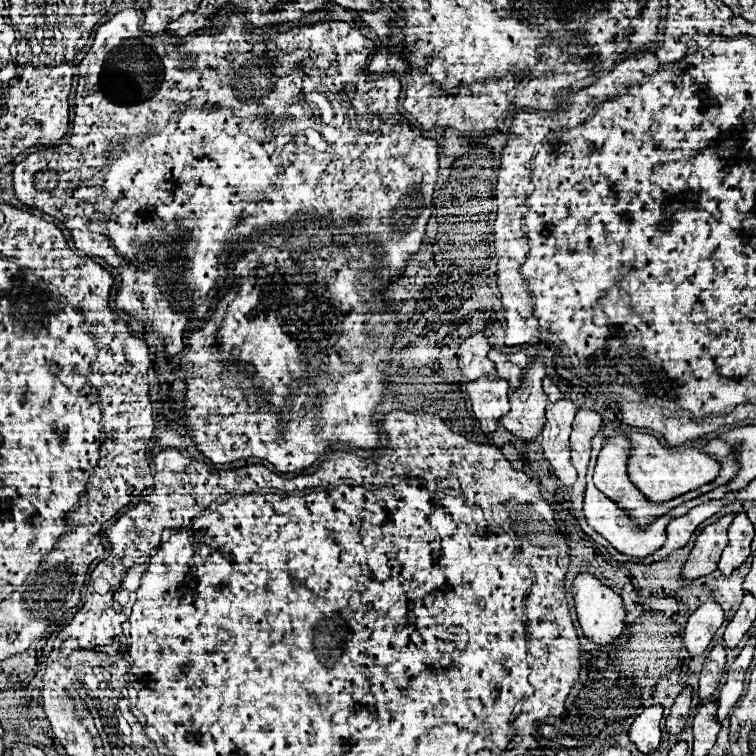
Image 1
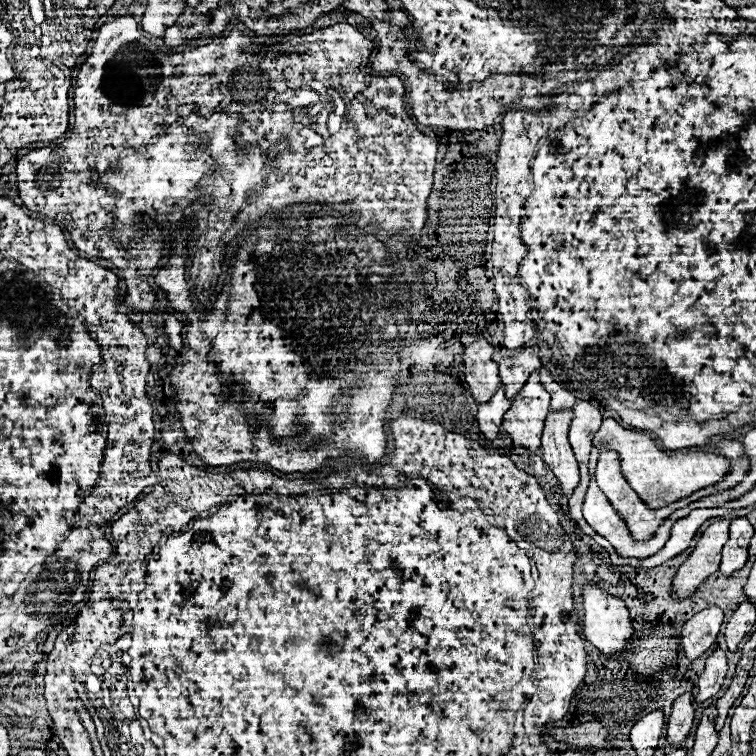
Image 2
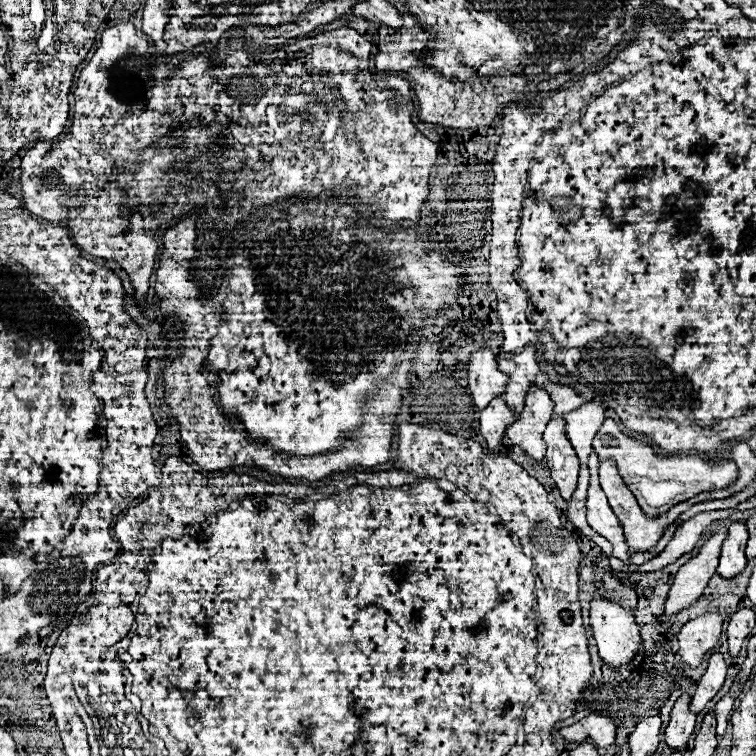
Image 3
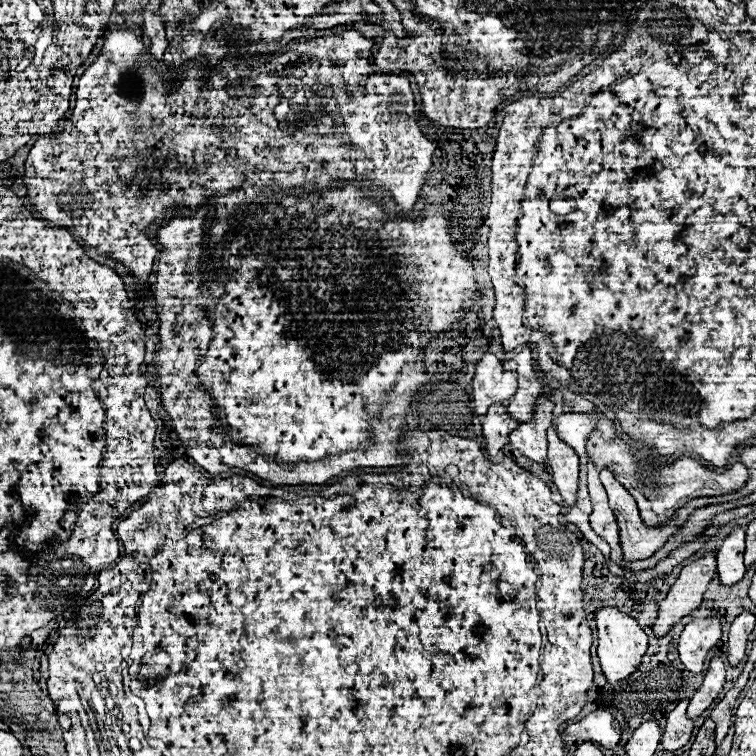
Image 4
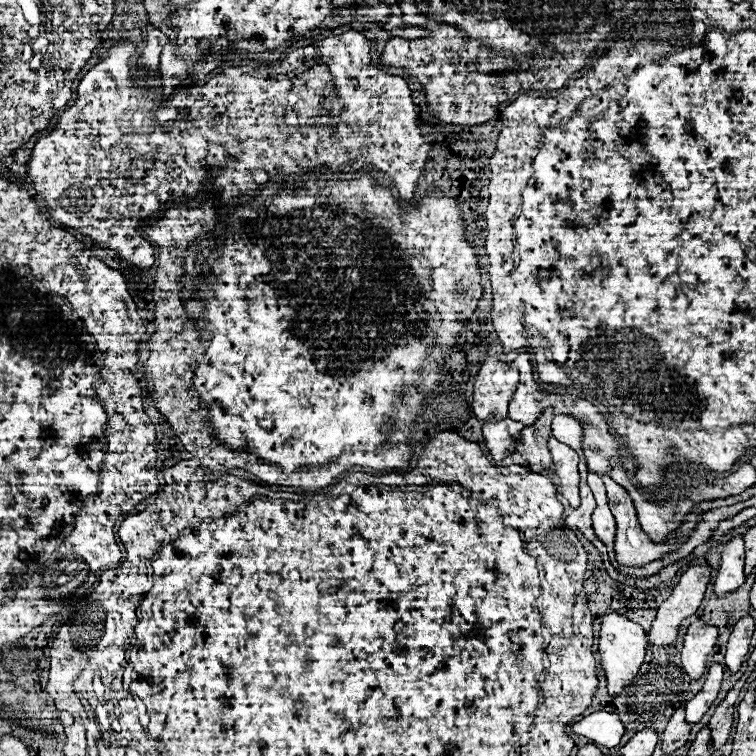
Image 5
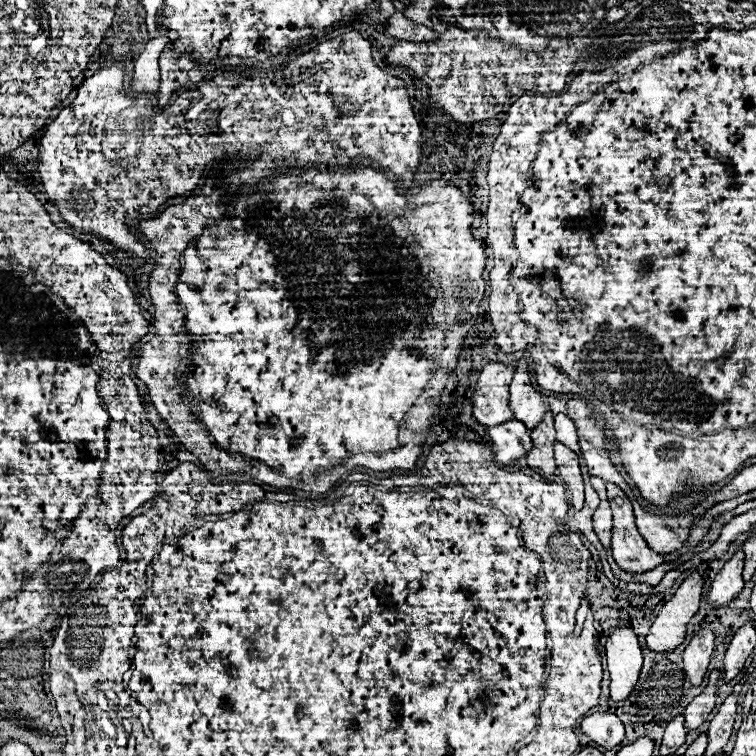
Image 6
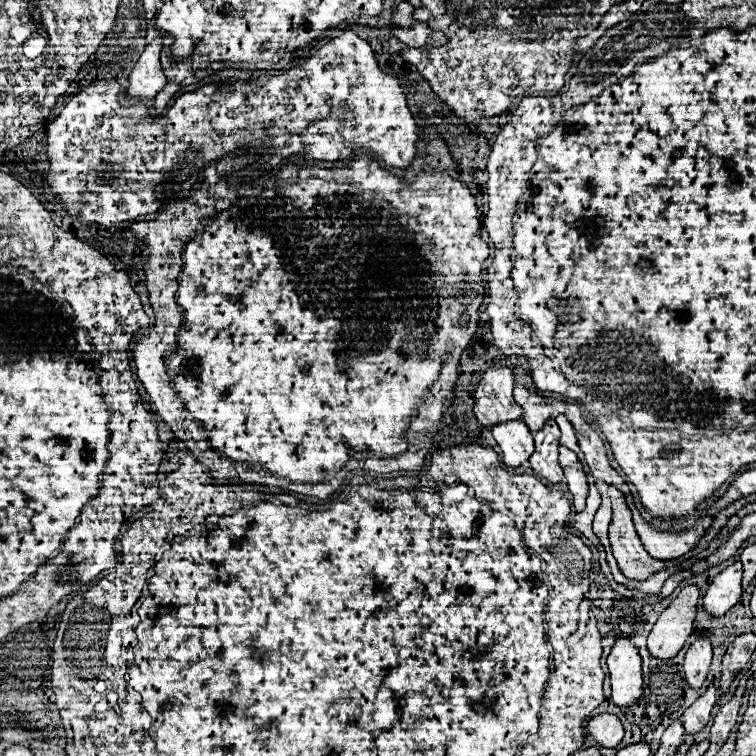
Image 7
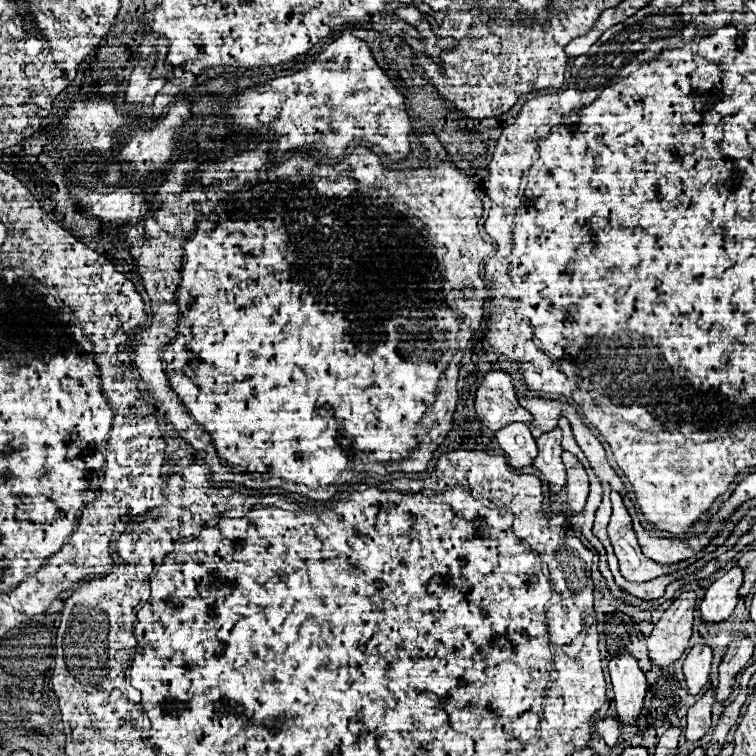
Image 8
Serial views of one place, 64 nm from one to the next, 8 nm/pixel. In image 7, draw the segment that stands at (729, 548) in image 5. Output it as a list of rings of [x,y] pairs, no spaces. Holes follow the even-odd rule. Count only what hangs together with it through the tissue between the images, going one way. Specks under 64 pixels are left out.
[[[738,560],[710,582],[702,606],[712,616],[722,616],[740,600],[740,596],[742,596],[742,562]]]

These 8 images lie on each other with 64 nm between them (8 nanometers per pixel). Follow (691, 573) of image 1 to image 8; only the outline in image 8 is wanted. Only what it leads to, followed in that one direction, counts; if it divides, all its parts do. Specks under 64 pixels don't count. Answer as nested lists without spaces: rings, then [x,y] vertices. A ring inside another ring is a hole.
[[[682,592],[654,626],[648,638],[648,652],[654,664],[670,666],[682,656],[692,634],[696,594]]]

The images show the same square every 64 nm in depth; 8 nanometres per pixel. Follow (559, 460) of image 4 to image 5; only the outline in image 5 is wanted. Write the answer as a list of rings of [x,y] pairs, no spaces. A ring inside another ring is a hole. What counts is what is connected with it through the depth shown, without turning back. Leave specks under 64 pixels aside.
[[[550,436],[550,440],[548,440],[548,448],[552,452],[552,470],[558,476],[558,492],[570,502],[572,508],[576,508],[578,500],[580,500],[578,454],[570,446],[558,442],[554,436]]]

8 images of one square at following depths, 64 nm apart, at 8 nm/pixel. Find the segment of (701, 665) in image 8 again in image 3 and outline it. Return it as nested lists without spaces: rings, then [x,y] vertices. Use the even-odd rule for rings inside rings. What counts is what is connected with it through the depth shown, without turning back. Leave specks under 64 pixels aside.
[[[706,612],[686,622],[678,634],[682,660],[692,668],[696,668],[702,662],[704,654],[718,644],[720,630],[722,630],[722,616],[718,612]]]

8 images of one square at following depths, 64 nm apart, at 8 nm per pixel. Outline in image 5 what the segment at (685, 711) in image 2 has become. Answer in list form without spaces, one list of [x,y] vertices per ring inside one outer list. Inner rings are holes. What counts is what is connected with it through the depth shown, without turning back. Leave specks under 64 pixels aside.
[[[684,706],[676,708],[672,718],[666,724],[666,730],[662,732],[662,750],[666,754],[682,748],[688,742],[690,736],[690,724],[684,720]]]

